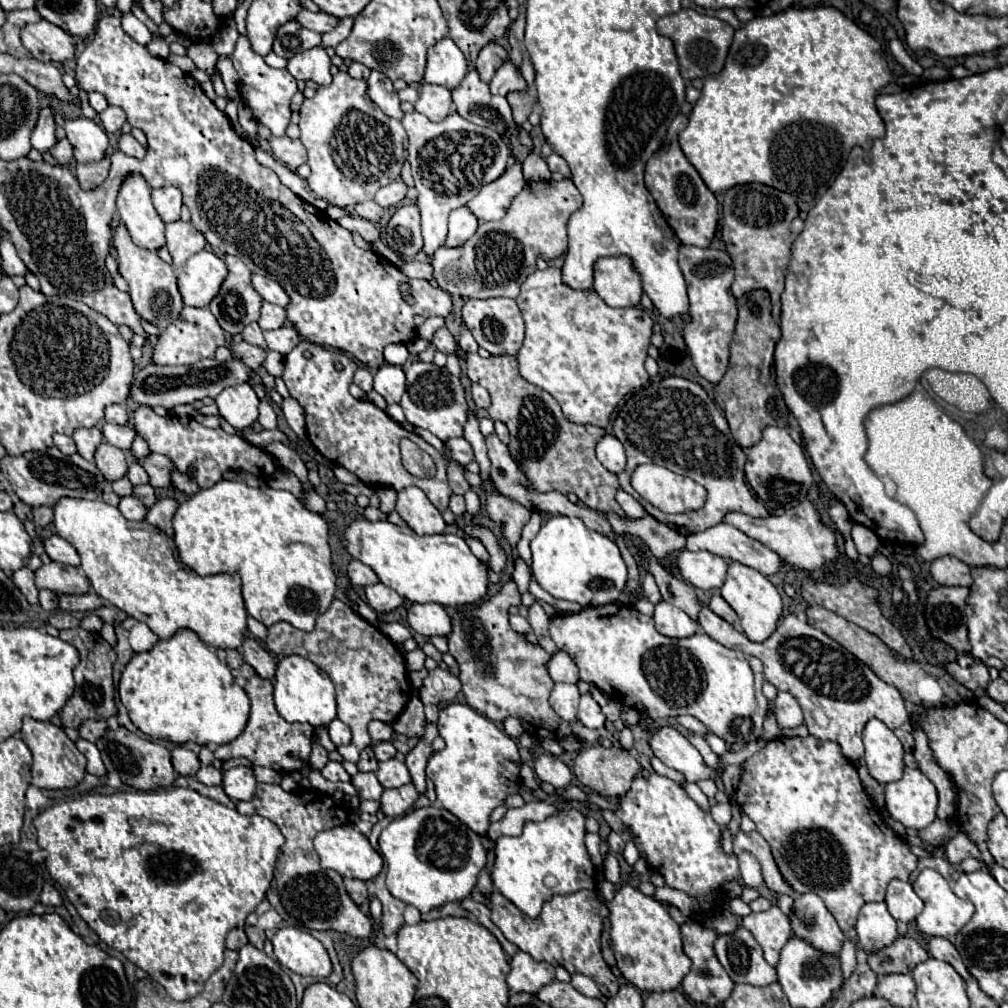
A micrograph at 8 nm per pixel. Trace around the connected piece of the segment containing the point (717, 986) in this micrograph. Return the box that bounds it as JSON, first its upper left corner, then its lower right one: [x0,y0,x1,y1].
[681,919,735,1005]

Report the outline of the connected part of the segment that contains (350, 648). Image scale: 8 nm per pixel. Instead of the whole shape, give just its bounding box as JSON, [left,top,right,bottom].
[267,599,409,763]

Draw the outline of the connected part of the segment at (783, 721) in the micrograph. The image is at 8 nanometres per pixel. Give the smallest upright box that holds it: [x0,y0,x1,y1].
[775,691,803,727]

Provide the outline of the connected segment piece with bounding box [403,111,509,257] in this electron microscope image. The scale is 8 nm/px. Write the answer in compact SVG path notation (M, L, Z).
M405 113L403 127L409 135L409 163L413 169L415 189L419 191L419 211L423 229L423 253L431 257L447 239L447 217L453 209L473 199L479 189L503 175L509 159L509 149L501 135L489 127L479 127L453 113L443 121L433 123L421 113Z

